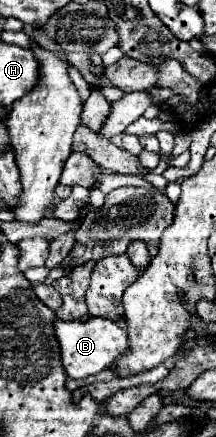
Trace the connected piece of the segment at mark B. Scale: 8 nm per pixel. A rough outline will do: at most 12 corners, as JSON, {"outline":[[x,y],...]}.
{"outline":[[56,320],[62,368],[86,378],[128,350],[114,320]]}

